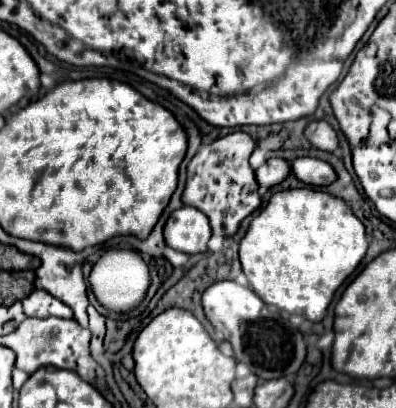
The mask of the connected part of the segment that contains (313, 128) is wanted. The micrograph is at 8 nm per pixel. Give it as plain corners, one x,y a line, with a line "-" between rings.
315,120
309,122
305,128
305,138
319,150
327,150
333,152
337,148
337,134
335,130
325,122
325,120

